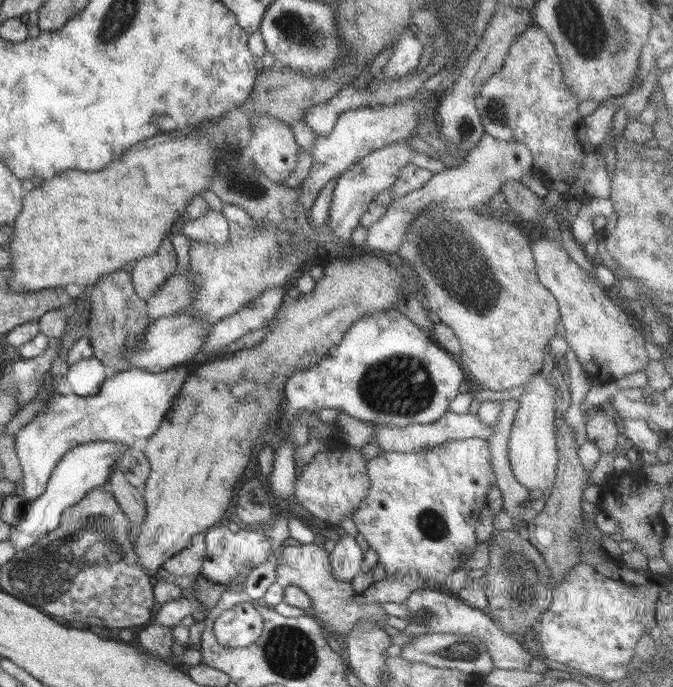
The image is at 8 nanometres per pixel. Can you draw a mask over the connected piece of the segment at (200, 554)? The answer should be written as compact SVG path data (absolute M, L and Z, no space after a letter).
M205 533L192 536L190 544L164 564L163 576L197 576L208 552L206 537Z

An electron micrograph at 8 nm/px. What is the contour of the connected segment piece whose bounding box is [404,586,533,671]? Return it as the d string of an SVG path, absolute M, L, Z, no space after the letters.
M422 587L414 590L406 600L404 605L408 607L410 616L406 618L409 623L416 622L428 626L430 633L455 634L473 636L486 645L488 653L493 660L495 668L502 670L520 670L528 671L532 655L522 647L521 640L514 639L508 634L504 634L496 622L488 618L484 611L468 606L463 600L460 600L452 593L444 594L438 590L428 590L428 587Z

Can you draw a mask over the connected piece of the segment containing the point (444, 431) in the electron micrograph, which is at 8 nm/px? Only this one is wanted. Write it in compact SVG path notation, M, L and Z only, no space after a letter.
M446 412L437 422L433 424L408 424L400 428L398 426L374 426L374 437L369 442L382 448L382 450L415 453L416 451L423 451L424 449L444 444L451 440L459 441L468 438L486 439L493 434L493 427L482 425L479 419L474 414L454 414L454 412Z

